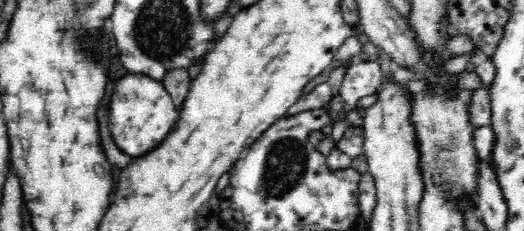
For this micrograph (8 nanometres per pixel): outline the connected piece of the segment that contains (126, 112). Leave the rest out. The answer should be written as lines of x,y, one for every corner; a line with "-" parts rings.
126,73
116,83
116,91
110,97
108,129
118,149
122,149
126,155
144,155
152,151
170,133
176,121
178,109
168,91
156,78
144,73

